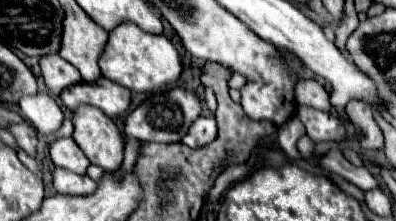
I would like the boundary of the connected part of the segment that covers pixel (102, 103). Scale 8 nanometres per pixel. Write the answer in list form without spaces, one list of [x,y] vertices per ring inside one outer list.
[[[99,78],[97,82],[79,82],[61,94],[63,104],[69,110],[79,108],[81,104],[97,106],[107,116],[121,116],[131,106],[131,92],[119,84],[113,84],[107,78]]]

